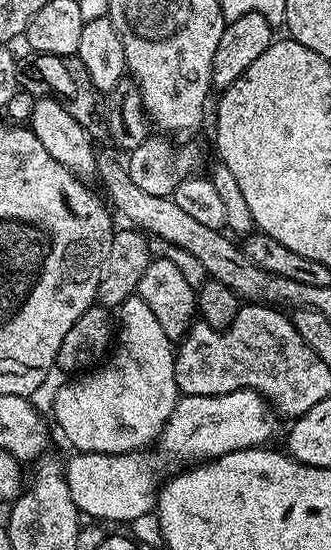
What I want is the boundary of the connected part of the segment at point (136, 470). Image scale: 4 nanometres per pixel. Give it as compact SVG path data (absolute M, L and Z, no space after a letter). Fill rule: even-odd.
M237 390L216 396L182 394L168 416L166 427L159 433L151 452L132 454L75 453L74 459L64 466L70 495L75 498L79 511L99 523L124 522L130 524L138 516L155 509L160 489L160 477L191 464L219 458L228 452L262 448L274 434L279 419L269 402L255 390Z

